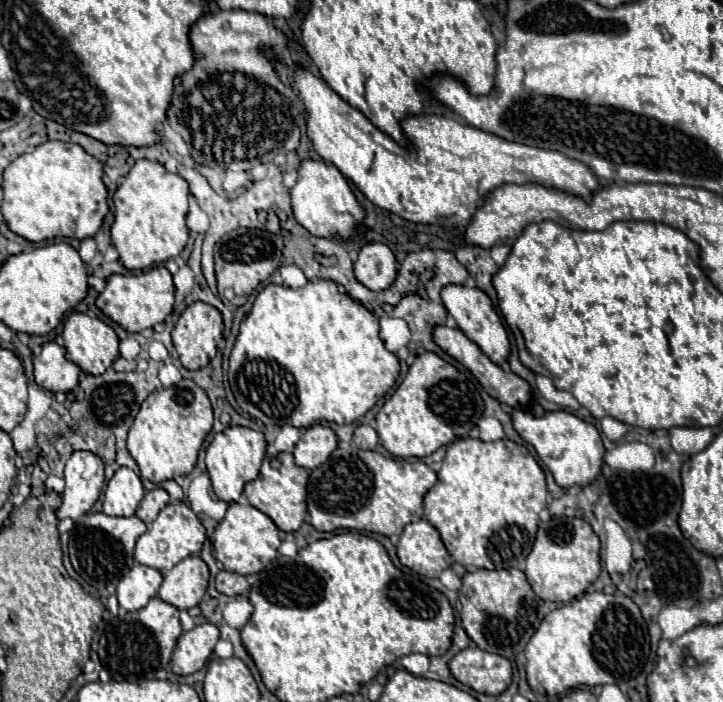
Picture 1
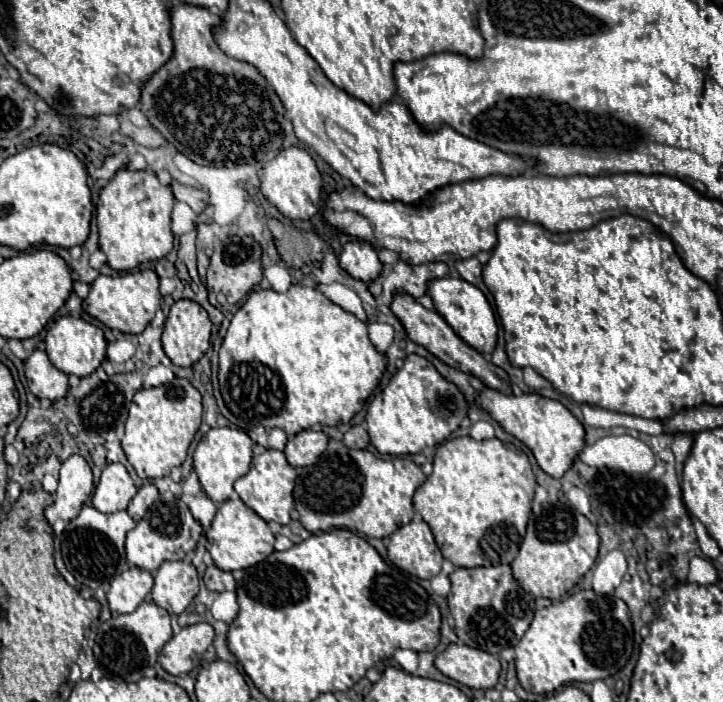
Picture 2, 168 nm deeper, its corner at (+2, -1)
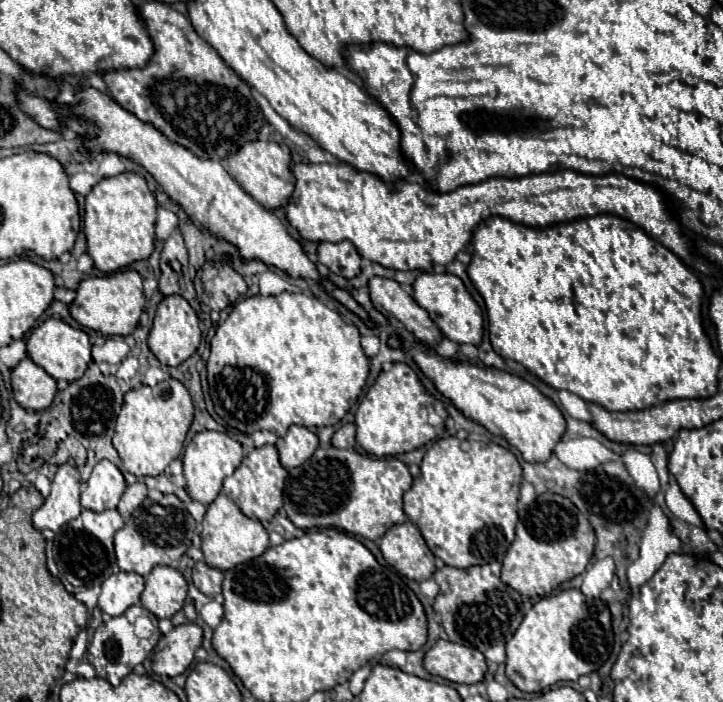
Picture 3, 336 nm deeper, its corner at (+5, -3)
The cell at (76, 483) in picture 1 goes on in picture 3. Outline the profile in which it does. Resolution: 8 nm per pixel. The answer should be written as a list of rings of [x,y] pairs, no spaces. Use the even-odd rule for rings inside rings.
[[[62,464],[52,478],[52,492],[46,502],[32,514],[36,530],[56,532],[62,524],[80,514],[80,474],[76,466]]]

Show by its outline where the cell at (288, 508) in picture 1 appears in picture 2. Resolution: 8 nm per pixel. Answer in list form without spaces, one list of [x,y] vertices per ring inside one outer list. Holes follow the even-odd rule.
[[[265,450],[261,456],[255,456],[255,460],[251,464],[251,470],[235,482],[235,492],[265,522],[273,520],[273,522],[285,526],[285,524],[291,522],[291,512],[295,508],[295,502],[293,502],[295,478],[297,478],[297,472],[287,462],[283,452],[279,452],[279,450]]]

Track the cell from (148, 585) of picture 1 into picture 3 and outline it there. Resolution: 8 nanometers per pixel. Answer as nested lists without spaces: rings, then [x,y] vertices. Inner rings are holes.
[[[136,572],[112,574],[100,590],[98,606],[110,616],[124,614],[130,606],[140,604],[140,594],[144,590],[144,578]]]

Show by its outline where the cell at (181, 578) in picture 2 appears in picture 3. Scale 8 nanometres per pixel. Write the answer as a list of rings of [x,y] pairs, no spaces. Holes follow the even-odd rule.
[[[156,566],[146,578],[144,592],[140,596],[142,606],[154,614],[158,620],[172,618],[188,594],[188,584],[184,576],[170,566]]]

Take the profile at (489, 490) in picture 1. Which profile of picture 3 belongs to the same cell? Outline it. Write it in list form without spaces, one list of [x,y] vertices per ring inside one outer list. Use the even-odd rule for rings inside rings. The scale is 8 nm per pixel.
[[[456,436],[440,438],[424,454],[420,462],[420,476],[414,478],[410,490],[404,494],[404,512],[416,524],[434,556],[454,568],[468,568],[476,564],[500,562],[514,540],[518,522],[518,490],[522,482],[522,468],[516,456],[494,442],[472,442],[470,450],[460,448]]]

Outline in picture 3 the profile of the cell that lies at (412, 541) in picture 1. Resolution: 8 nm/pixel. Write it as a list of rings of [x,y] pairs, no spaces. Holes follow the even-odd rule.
[[[408,520],[386,530],[380,542],[380,552],[392,568],[416,582],[432,578],[436,570],[434,554],[426,546],[420,530]]]

